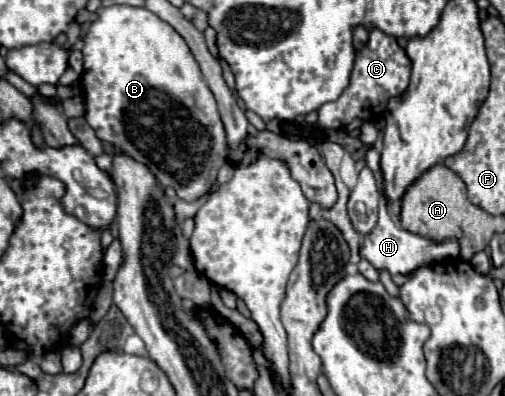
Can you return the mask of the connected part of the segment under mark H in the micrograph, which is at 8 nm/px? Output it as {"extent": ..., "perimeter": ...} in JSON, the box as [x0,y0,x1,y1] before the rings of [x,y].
{"extent":[361,147,459,275],"perimeter":[[[375,147],[367,153],[365,163],[375,175],[375,181],[377,181],[377,187],[379,187],[379,193],[381,193],[381,201],[379,201],[379,221],[377,221],[375,229],[365,237],[365,243],[361,247],[361,257],[367,259],[369,263],[373,263],[375,269],[387,269],[391,275],[397,275],[397,273],[407,275],[415,267],[459,257],[459,241],[457,239],[445,239],[445,241],[437,243],[437,241],[431,241],[427,237],[421,237],[421,235],[415,235],[415,233],[409,233],[409,231],[401,229],[399,223],[393,221],[393,217],[389,213],[389,207],[387,207],[389,201],[383,195],[383,175],[381,175],[381,167],[379,167],[379,151]]]}

